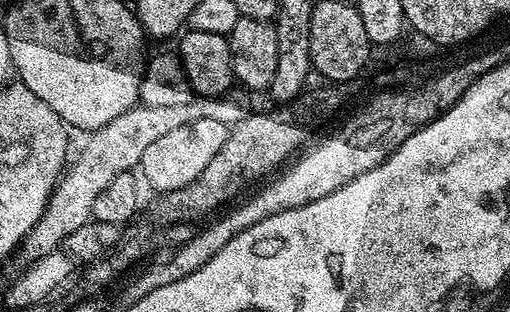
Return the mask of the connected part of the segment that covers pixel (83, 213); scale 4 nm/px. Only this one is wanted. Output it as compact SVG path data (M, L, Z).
M193 98L178 106L149 106L140 103L125 114L113 118L113 122L94 129L88 135L91 137L84 142L83 149L76 156L74 153L73 159L66 165L41 218L27 231L27 237L21 245L21 253L27 262L37 261L56 251L78 227L85 226L92 219L91 211L97 194L118 175L138 169L145 150L149 150L150 144L157 142L157 138L169 134L169 130L181 130L181 126L189 126L205 118L213 118L213 122L228 126L234 126L238 120L242 120L245 115L242 102L227 99Z

